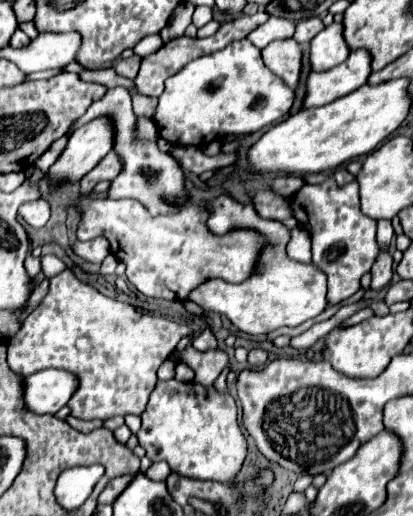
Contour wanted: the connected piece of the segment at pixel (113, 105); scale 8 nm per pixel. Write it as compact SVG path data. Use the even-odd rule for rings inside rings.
M122 86L110 88L104 94L104 98L96 100L88 108L88 112L78 122L75 122L72 131L80 128L80 124L94 120L96 116L108 116L108 114L116 116L116 146L114 146L114 150L120 152L120 160L124 160L124 168L122 168L120 176L116 176L116 180L112 180L108 196L110 198L136 198L150 212L172 212L172 206L166 204L164 198L166 196L186 196L184 174L170 154L162 154L156 148L156 144L138 138L138 124L136 124L136 116L132 112L132 100L130 100L130 94L126 88L122 88Z

